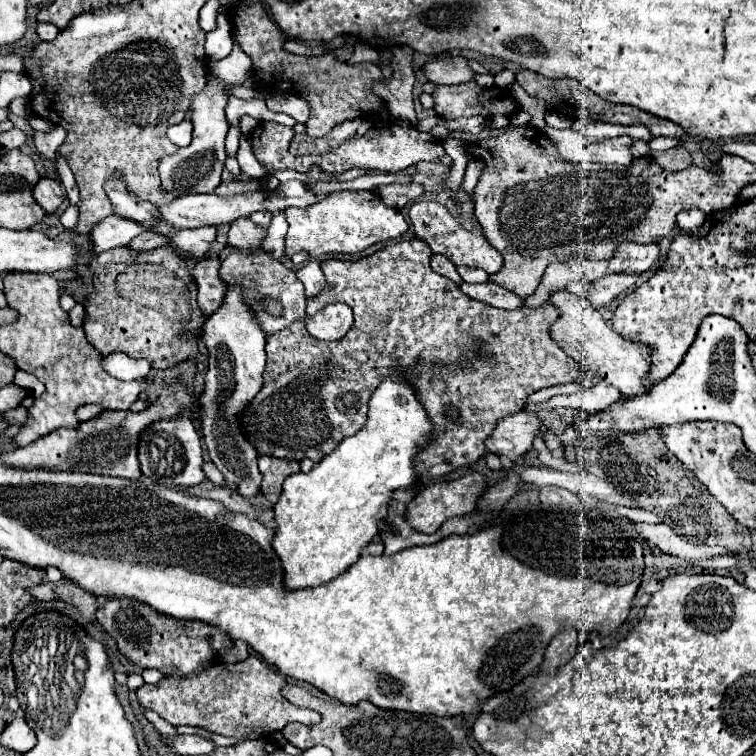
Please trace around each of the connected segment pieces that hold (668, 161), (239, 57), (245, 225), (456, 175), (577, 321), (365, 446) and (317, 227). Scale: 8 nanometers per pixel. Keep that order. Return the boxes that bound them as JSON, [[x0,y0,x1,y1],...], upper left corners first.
[[653,148,691,170],[209,44,251,86],[229,216,267,250],[443,138,469,190],[547,290,651,398],[271,376,431,590],[285,190,409,258]]

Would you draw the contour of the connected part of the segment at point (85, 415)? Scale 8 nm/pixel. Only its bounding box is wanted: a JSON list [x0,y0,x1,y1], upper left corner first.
[77,404,103,422]

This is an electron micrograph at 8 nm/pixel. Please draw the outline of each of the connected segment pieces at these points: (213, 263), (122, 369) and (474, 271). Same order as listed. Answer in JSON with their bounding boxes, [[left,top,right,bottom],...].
[[193,258,223,318],[101,352,151,380],[457,266,489,284]]

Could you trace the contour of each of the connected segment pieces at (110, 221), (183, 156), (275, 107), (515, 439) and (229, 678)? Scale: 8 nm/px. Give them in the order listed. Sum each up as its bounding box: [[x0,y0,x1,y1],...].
[[91,216,143,254],[159,76,231,196],[267,94,309,124],[485,412,541,462],[137,656,320,738]]

